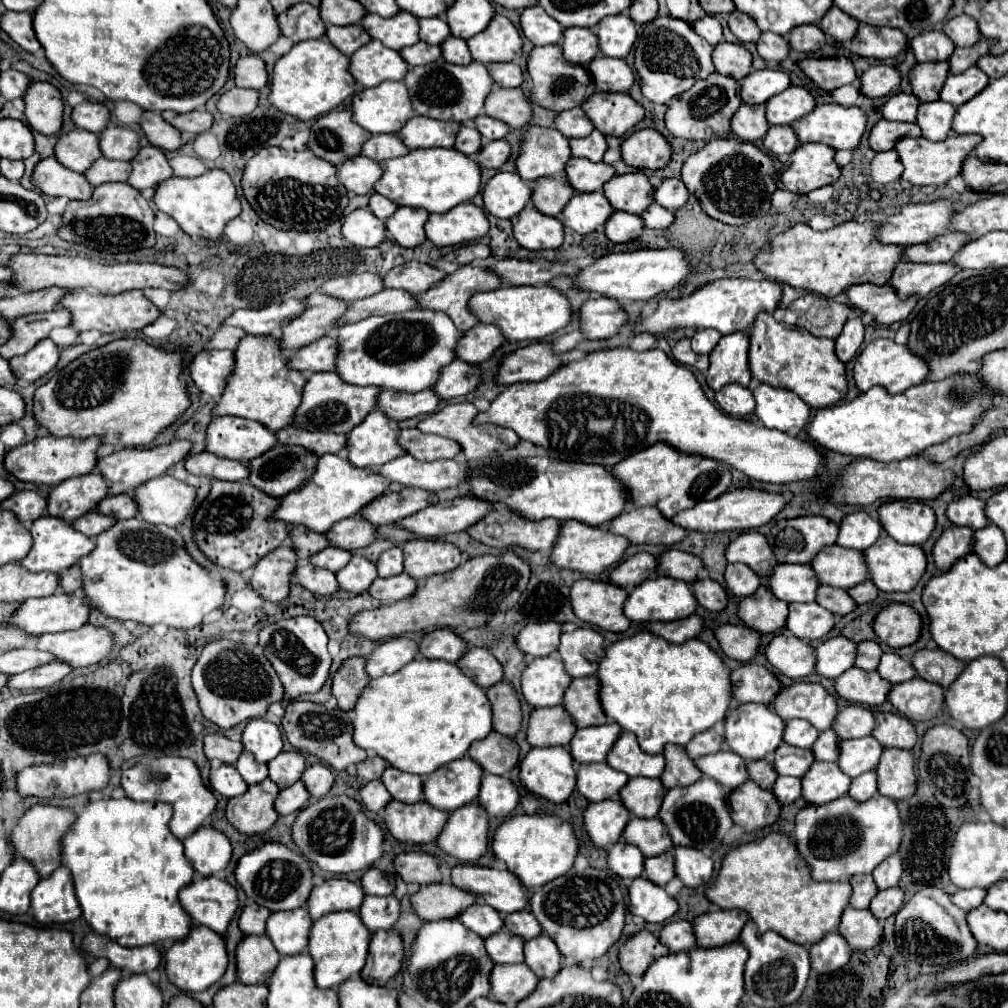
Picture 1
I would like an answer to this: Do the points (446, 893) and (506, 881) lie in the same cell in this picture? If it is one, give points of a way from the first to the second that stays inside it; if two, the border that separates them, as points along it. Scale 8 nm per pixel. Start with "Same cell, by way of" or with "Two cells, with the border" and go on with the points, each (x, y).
Two cells, with the border (451, 883), (454, 884), (454, 886), (457, 886), (458, 888), (465, 890), (466, 892), (471, 892), (472, 894), (475, 894), (479, 899)

